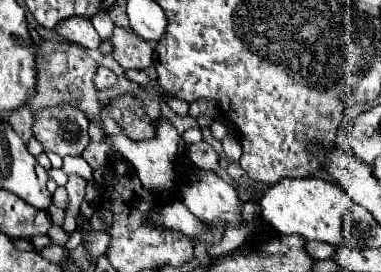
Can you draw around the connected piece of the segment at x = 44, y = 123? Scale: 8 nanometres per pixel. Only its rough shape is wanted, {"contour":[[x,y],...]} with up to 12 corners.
{"contour":[[73,105],[35,113],[33,137],[61,157],[89,145],[87,117]]}

